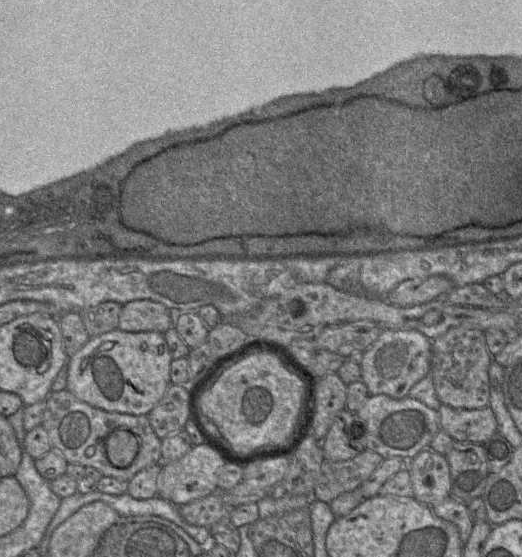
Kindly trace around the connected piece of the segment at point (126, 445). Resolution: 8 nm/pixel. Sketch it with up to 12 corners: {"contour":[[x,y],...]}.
{"contour":[[115,430],[105,439],[106,455],[117,468],[138,453],[135,435]]}

